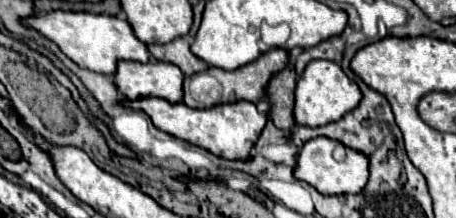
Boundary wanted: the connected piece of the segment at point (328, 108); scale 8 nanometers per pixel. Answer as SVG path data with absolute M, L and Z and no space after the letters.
M311 61L303 75L297 79L295 87L295 107L293 121L297 127L321 127L339 121L347 111L355 109L361 101L361 91L355 81L351 81L337 63L333 61Z

